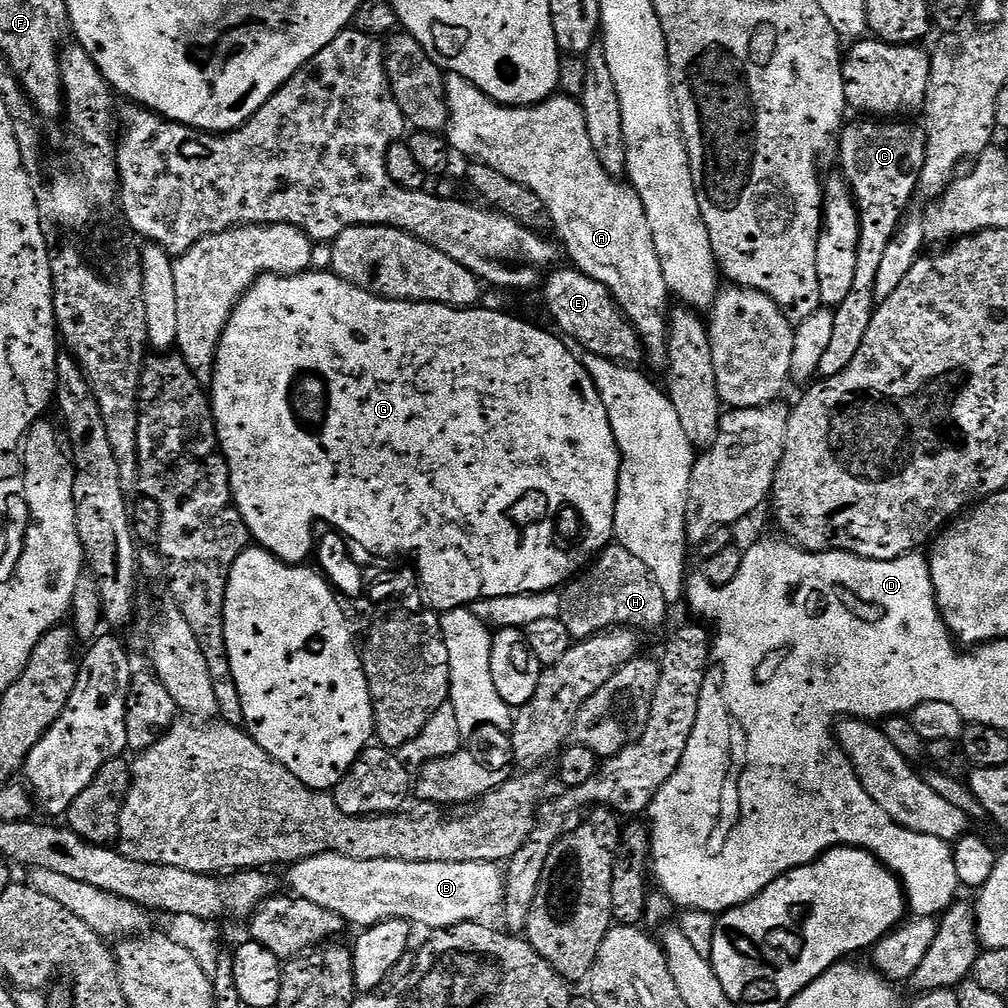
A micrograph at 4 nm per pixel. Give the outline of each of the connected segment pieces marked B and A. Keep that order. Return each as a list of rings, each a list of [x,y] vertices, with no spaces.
[[[337,852],[318,854],[314,858],[299,860],[287,869],[291,895],[314,902],[334,914],[338,914],[345,925],[357,924],[357,929],[372,928],[383,920],[406,920],[413,926],[421,924],[428,930],[452,928],[455,924],[479,921],[492,907],[504,898],[504,877],[499,863],[440,862],[402,860],[359,860],[346,858]]]
[[[449,75],[445,79],[449,120],[446,139],[453,151],[469,156],[469,161],[485,164],[498,174],[506,174],[514,182],[529,188],[544,204],[549,221],[560,231],[563,247],[572,255],[571,263],[586,273],[594,282],[602,282],[612,291],[612,297],[620,303],[626,318],[644,341],[647,359],[656,368],[668,363],[668,322],[670,319],[670,293],[662,274],[662,262],[654,246],[654,234],[642,206],[642,198],[631,183],[621,182],[598,162],[594,146],[590,146],[590,134],[586,134],[586,118],[579,99],[563,94],[553,94],[541,104],[509,106],[491,100],[481,88],[474,86],[465,76]]]

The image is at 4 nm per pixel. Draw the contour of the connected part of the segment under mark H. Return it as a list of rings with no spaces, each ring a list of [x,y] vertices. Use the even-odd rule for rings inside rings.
[[[615,542],[609,544],[603,552],[599,553],[595,563],[583,574],[577,575],[563,589],[563,592],[564,597],[560,600],[558,617],[569,630],[571,639],[576,642],[589,640],[592,636],[599,635],[600,632],[608,631],[609,628],[631,628],[633,630],[660,628],[668,616],[668,611],[670,611],[668,599],[662,594],[658,582],[654,582],[650,570],[646,570],[643,562],[639,558],[634,558],[634,554],[630,554],[630,550],[626,550],[621,544]]]

